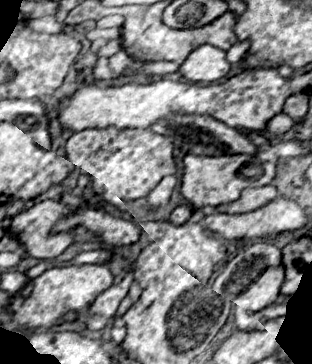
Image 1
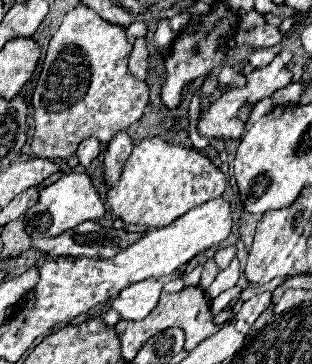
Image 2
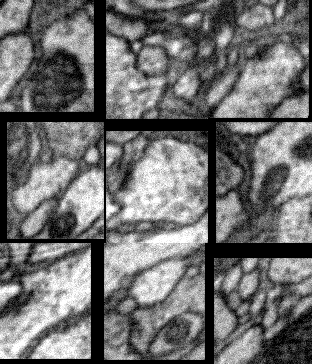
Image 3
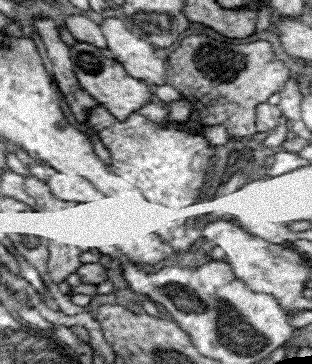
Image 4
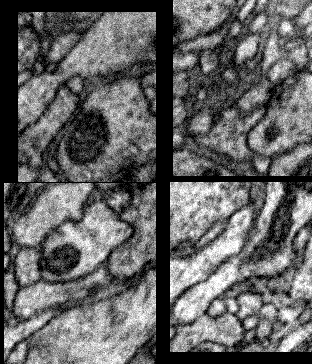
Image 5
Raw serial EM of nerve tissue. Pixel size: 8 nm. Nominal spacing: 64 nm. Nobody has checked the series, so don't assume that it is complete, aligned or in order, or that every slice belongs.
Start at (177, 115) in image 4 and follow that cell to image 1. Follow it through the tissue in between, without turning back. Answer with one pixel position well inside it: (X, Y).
(180, 214)

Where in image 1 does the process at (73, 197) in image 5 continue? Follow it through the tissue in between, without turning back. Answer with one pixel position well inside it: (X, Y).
(280, 214)

